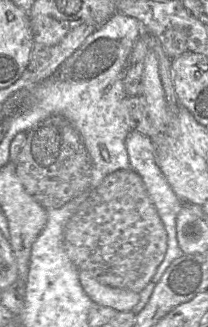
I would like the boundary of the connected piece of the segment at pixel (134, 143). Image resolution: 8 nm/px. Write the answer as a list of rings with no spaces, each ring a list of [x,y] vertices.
[[[130,131],[126,137],[125,145],[130,161],[130,168],[141,176],[148,190],[148,194],[155,205],[167,232],[168,245],[165,257],[157,268],[157,271],[154,274],[153,278],[151,279],[156,285],[162,278],[169,265],[176,258],[179,258],[180,256],[182,256],[182,254],[184,254],[178,244],[176,228],[177,216],[182,208],[182,205],[156,163],[154,142],[148,136],[140,134],[137,131]]]

